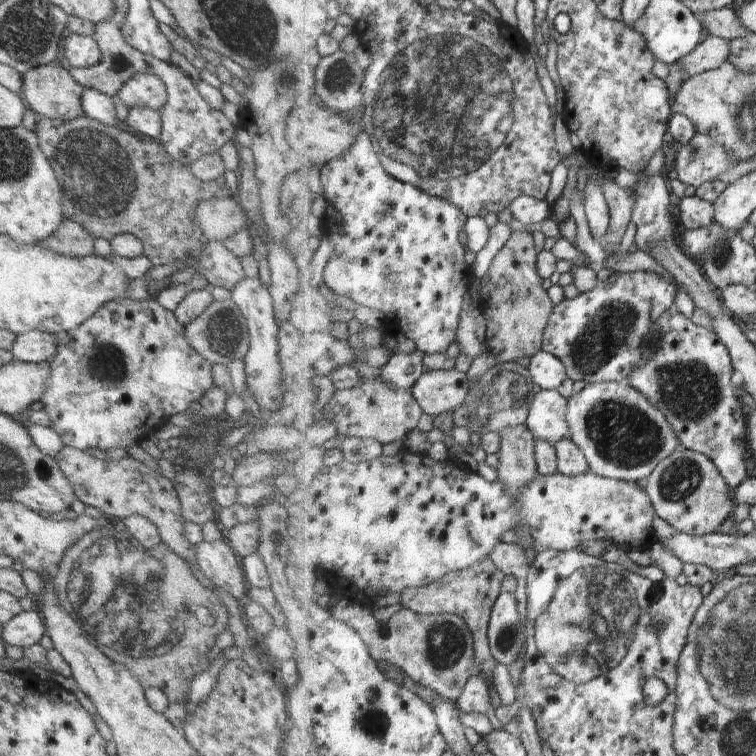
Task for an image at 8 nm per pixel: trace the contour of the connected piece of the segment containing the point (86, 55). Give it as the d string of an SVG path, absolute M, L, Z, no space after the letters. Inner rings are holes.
M73 33L62 40L64 47L64 64L66 66L88 68L101 59L101 50L97 42L89 36Z

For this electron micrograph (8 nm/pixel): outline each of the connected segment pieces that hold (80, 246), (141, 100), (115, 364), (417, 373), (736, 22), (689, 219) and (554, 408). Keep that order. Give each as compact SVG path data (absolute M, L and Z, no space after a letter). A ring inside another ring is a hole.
M64 219L46 240L39 245L61 255L84 258L94 255L93 236L77 222Z
M133 74L116 95L130 109L146 106L160 111L167 101L166 85L155 74Z
M154 297L137 301L136 299L122 299L117 301L108 301L102 305L88 320L85 320L78 328L68 333L60 334L57 342L57 353L54 360L49 362L51 366L51 375L46 383L47 389L41 396L44 403L44 410L52 419L53 428L60 436L64 447L72 447L78 450L86 451L88 448L98 448L106 450L107 448L136 448L144 438L153 437L157 430L169 422L169 418L178 413L188 410L194 402L198 402L212 386L215 386L211 375L211 364L204 360L185 339L185 324L177 321L176 314L173 311L166 310Z
M420 350L411 354L398 352L388 360L388 364L381 368L382 378L398 389L412 389L424 376L425 352Z
M731 7L711 10L709 13L700 14L700 18L704 26L710 29L712 35L724 37L731 41L744 38L752 32Z
M698 195L686 197L679 207L683 228L696 230L702 227L712 227L717 222L715 203L708 202Z
M543 389L537 395L527 424L533 435L554 446L571 438L573 430L569 423L569 399L558 389Z

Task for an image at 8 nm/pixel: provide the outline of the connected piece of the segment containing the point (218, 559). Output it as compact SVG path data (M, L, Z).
M202 541L195 547L200 570L220 590L228 591L237 601L247 595L249 588L244 581L243 570L238 566L234 550L225 542Z

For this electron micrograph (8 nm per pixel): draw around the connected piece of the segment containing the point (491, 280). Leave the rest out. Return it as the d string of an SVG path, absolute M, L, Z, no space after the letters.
M514 231L508 244L498 253L490 272L483 278L485 315L488 317L490 354L499 363L520 362L520 358L533 358L543 350L545 330L556 308L544 288L544 279L538 272L539 250L535 233Z

